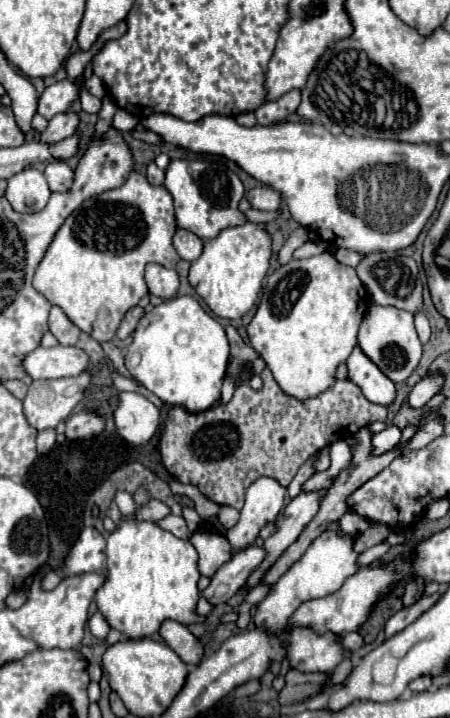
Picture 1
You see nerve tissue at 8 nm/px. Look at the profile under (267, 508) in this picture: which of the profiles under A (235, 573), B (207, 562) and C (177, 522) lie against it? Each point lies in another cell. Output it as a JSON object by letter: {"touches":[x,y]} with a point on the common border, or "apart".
{"A":{"touches":[243,549]},"B":{"touches":[229,543]},"C":"apart"}

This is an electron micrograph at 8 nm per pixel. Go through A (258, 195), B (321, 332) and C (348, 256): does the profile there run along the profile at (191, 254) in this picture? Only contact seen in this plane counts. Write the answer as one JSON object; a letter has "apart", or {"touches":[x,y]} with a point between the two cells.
{"A":"apart","B":"apart","C":"apart"}

